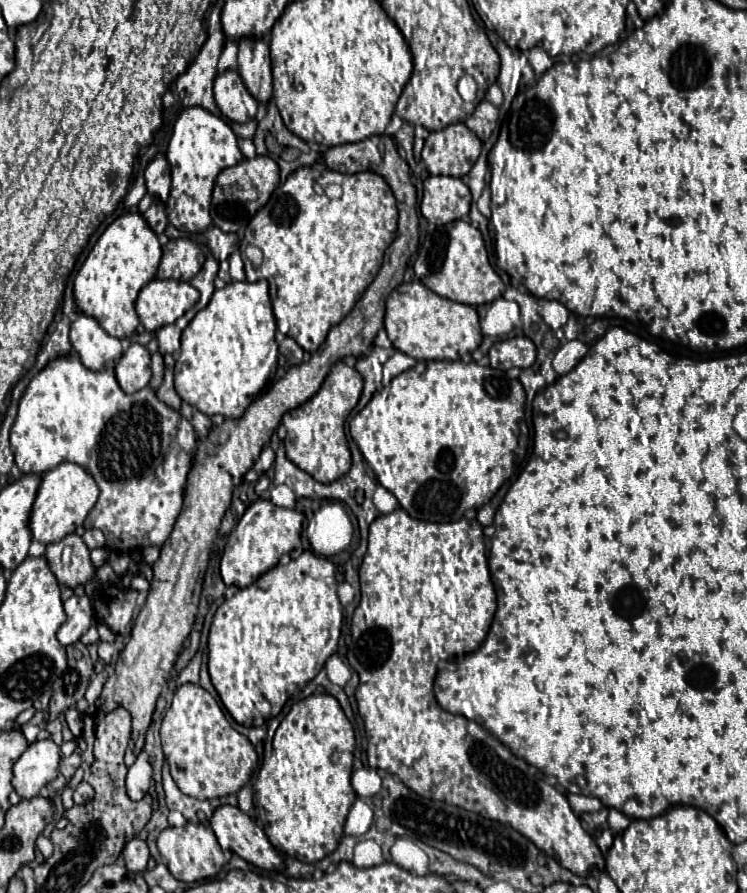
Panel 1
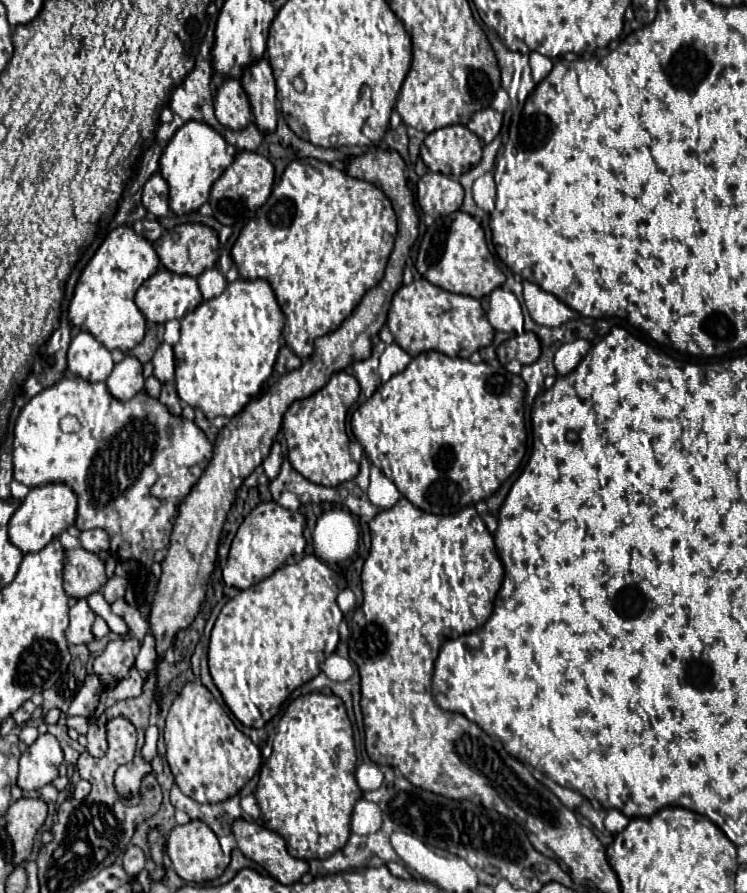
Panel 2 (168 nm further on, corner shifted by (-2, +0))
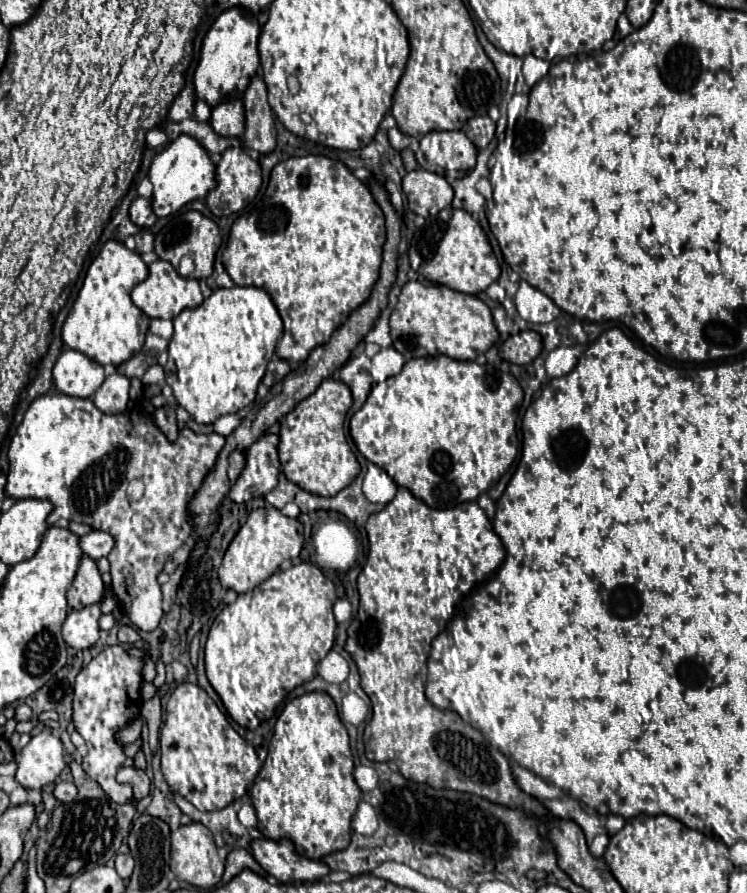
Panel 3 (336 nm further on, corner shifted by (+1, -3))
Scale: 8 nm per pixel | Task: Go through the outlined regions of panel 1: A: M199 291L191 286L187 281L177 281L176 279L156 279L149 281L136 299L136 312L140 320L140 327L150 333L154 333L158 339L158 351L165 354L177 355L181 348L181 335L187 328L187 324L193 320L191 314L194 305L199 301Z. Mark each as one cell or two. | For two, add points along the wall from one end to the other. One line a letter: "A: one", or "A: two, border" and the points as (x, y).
A: two, border (190, 313), (187, 312), (173, 322), (165, 324), (155, 334)

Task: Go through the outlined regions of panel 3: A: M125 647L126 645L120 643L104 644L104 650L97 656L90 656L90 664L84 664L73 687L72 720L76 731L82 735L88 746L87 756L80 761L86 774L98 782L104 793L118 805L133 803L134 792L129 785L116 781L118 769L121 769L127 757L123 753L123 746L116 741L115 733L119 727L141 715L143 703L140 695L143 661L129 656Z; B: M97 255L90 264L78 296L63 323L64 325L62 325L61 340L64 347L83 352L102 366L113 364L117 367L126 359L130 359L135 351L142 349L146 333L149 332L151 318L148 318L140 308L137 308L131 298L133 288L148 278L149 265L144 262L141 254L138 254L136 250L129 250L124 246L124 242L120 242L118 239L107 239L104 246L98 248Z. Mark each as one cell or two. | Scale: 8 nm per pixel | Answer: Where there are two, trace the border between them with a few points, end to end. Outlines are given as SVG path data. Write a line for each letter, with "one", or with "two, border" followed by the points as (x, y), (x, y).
A: one
B: one

